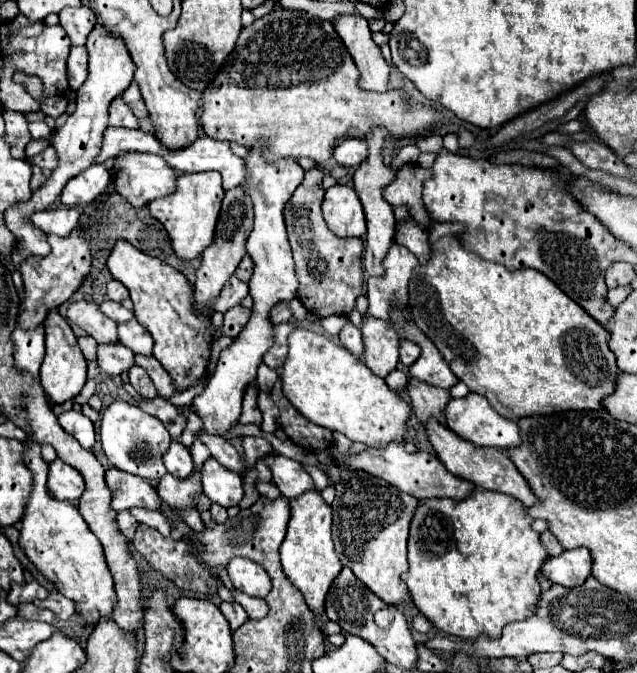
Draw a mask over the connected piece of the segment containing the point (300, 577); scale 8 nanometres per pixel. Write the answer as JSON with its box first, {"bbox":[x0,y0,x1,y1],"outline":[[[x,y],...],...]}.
{"bbox":[281,490,341,614],"outline":[[[309,490],[307,494],[301,494],[299,498],[293,498],[289,502],[291,502],[291,522],[287,526],[287,538],[281,544],[283,572],[287,574],[291,584],[301,590],[307,606],[315,614],[323,614],[327,590],[341,572],[341,562],[335,554],[331,538],[331,506],[323,502],[319,490]]]}

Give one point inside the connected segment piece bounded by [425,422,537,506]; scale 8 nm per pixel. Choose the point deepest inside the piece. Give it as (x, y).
(488, 468)

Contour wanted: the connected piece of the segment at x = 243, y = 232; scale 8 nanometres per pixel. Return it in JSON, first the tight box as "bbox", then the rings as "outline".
{"bbox":[195,186,253,314],"outline":[[[235,186],[225,192],[217,230],[215,230],[215,242],[205,248],[201,256],[201,268],[197,270],[197,282],[195,282],[195,308],[201,314],[213,314],[211,310],[211,300],[219,296],[223,284],[233,276],[235,268],[239,266],[241,258],[247,254],[245,252],[245,242],[253,226],[253,206],[251,206],[251,196],[243,190],[243,186]]]}

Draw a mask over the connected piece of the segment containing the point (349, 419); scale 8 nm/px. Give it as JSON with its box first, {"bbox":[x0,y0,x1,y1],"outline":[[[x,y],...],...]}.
{"bbox":[281,328,411,448],"outline":[[[297,328],[291,332],[289,356],[283,364],[281,378],[283,378],[283,394],[313,424],[329,428],[333,432],[341,432],[351,442],[361,442],[369,448],[383,448],[391,442],[405,444],[407,420],[411,418],[409,402],[403,400],[401,394],[395,394],[389,386],[385,386],[385,380],[375,376],[371,370],[367,370],[367,366],[355,354],[335,344],[333,340],[325,338],[323,334],[315,334],[305,328]]]}

